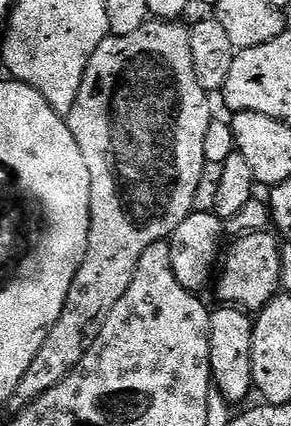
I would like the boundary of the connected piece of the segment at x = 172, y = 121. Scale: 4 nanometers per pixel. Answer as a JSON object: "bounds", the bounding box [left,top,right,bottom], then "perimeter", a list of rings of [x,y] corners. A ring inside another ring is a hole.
{"bounds":[16,21,215,404],"perimeter":[[[150,21],[144,23],[135,33],[110,34],[109,38],[99,45],[99,49],[95,49],[95,53],[87,65],[87,73],[83,73],[83,85],[79,85],[79,97],[75,97],[75,105],[69,111],[67,122],[83,157],[87,161],[87,173],[91,173],[91,197],[93,198],[91,221],[93,224],[89,227],[89,244],[87,245],[87,253],[83,257],[83,265],[79,265],[79,273],[75,273],[71,293],[67,293],[67,301],[63,305],[63,313],[59,317],[59,321],[55,321],[47,341],[43,341],[35,361],[31,361],[23,381],[17,386],[16,398],[22,399],[22,404],[33,403],[43,393],[55,389],[55,385],[59,385],[59,381],[67,378],[81,364],[83,357],[99,337],[105,324],[105,318],[115,309],[115,305],[119,305],[119,297],[123,297],[123,293],[127,293],[143,253],[147,253],[147,249],[151,249],[151,245],[166,242],[169,236],[175,233],[175,229],[179,229],[179,225],[183,225],[185,218],[194,212],[195,197],[206,164],[203,145],[207,142],[207,129],[214,121],[215,112],[213,112],[212,105],[209,104],[210,92],[205,89],[200,77],[197,76],[195,61],[192,57],[193,36],[190,28],[188,26],[185,28],[183,24],[184,22],[181,21]]]}

